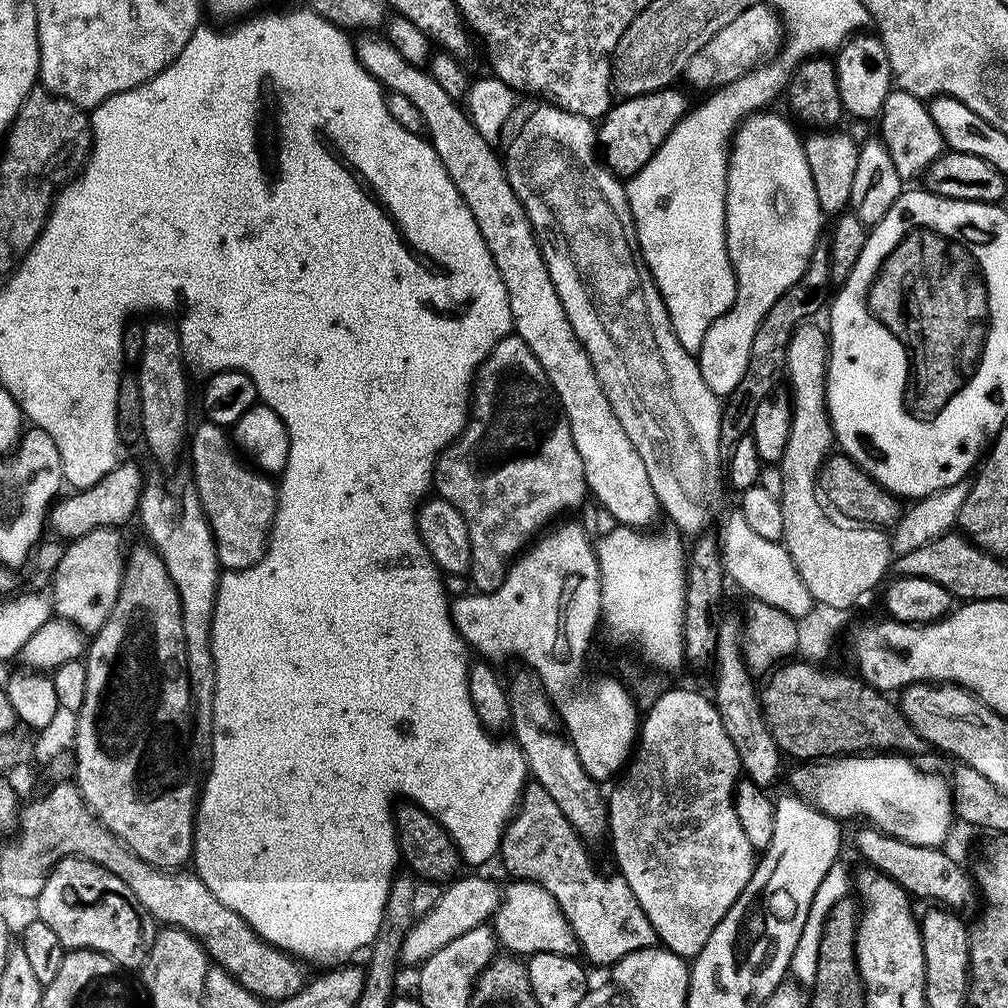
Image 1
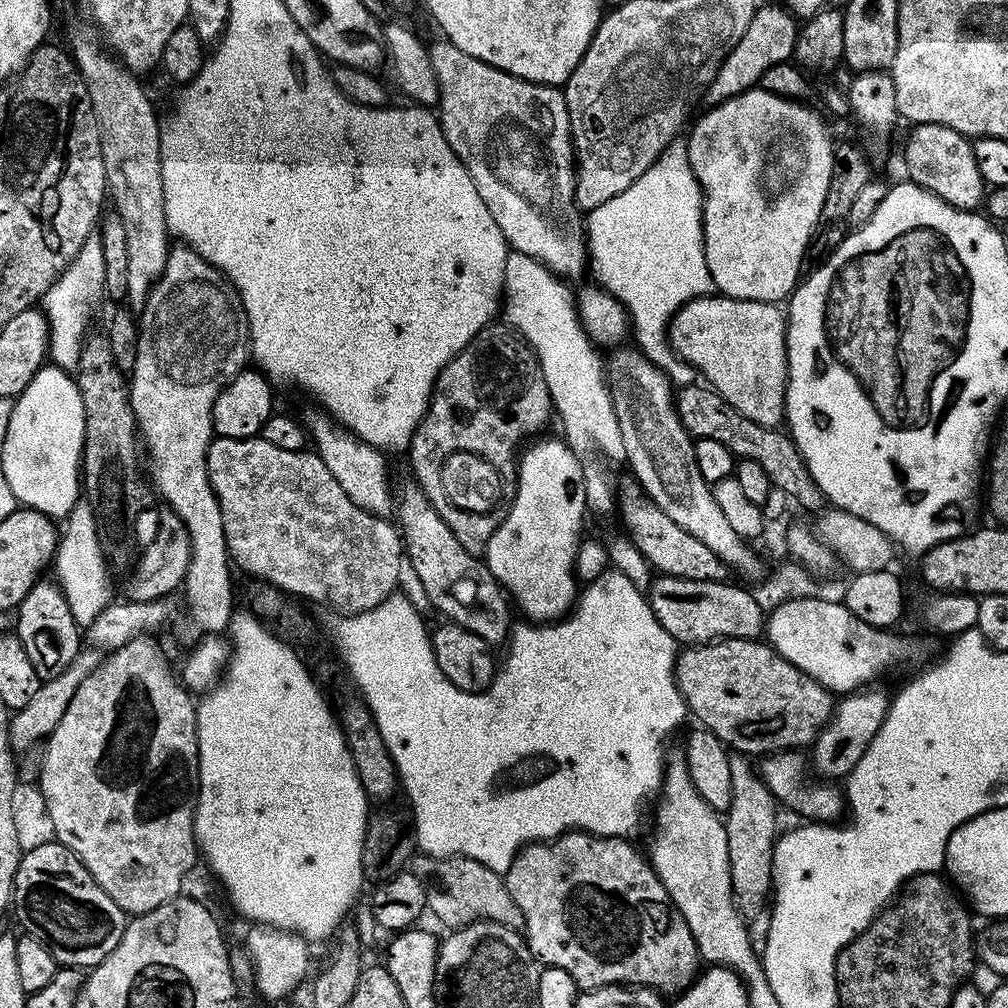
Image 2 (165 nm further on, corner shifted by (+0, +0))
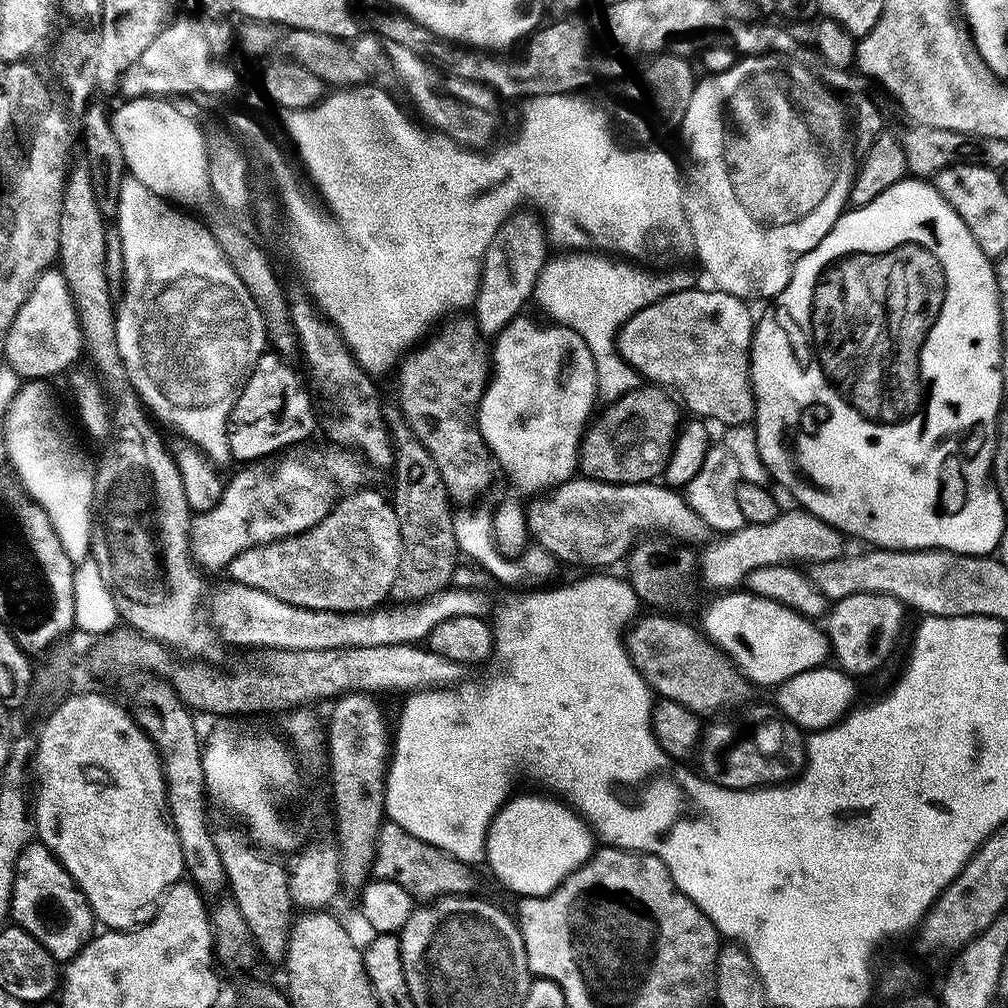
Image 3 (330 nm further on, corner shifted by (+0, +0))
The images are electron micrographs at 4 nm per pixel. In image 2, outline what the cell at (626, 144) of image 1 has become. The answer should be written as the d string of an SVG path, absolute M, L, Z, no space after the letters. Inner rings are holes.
M772 4L769 8L757 7L750 26L746 26L746 34L742 34L742 38L738 38L738 42L728 51L727 56L719 61L714 75L706 84L709 105L715 106L723 100L749 92L751 88L759 85L766 70L779 63L788 62L795 55L799 23L785 5L778 4Z

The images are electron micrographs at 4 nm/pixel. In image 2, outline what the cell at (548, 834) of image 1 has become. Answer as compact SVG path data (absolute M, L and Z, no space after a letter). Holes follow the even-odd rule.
M573 830L562 836L547 842L533 842L524 845L516 857L512 859L512 865L503 873L504 885L510 890L510 898L520 910L522 917L522 932L528 942L528 948L541 965L561 968L574 978L577 989L587 990L601 988L611 984L623 984L625 986L643 986L655 988L661 994L679 994L694 982L694 977L701 971L702 961L700 951L690 934L690 926L686 926L686 918L674 906L670 894L666 894L666 886L658 878L658 874L652 869L651 863L643 851L628 845L627 839L618 836L593 836L591 832Z

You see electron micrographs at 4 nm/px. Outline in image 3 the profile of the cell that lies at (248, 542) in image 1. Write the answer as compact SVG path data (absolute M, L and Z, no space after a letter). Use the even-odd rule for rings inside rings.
M362 488L347 493L333 505L324 520L317 521L310 530L296 536L247 548L236 556L228 567L235 583L260 589L264 593L304 609L327 612L366 612L379 607L388 597L401 556L399 522L391 501L374 491Z

